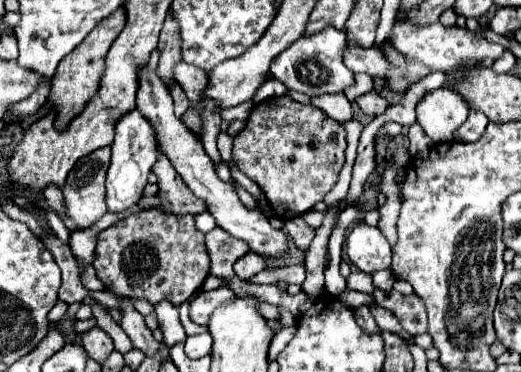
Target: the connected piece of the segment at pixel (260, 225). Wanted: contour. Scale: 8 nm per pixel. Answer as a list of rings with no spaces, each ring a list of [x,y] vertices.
[[[148,67],[140,71],[140,87],[138,87],[136,103],[138,103],[140,113],[156,125],[158,143],[160,143],[162,153],[166,153],[166,157],[172,161],[172,167],[184,179],[184,183],[192,189],[192,193],[206,203],[208,211],[216,219],[216,225],[222,227],[224,231],[228,231],[232,237],[246,241],[250,245],[250,249],[262,257],[272,257],[272,259],[286,257],[288,255],[288,235],[282,229],[274,229],[270,225],[268,217],[258,207],[256,209],[246,207],[238,199],[234,187],[230,183],[224,183],[218,179],[218,175],[214,171],[214,163],[206,155],[200,139],[196,139],[194,133],[190,133],[186,129],[186,125],[182,125],[182,121],[174,115],[174,101],[170,97],[170,91],[166,89],[166,85],[162,81],[158,81],[158,75],[154,71],[150,71]]]

